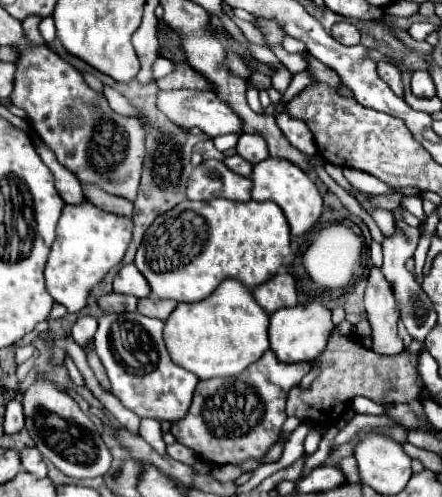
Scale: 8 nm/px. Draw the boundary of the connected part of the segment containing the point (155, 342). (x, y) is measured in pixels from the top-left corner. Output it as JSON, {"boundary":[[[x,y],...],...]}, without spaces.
{"boundary":[[[103,313],[93,337],[95,351],[111,381],[111,393],[139,417],[177,421],[187,415],[197,375],[175,365],[163,339],[165,323],[141,313]]]}

